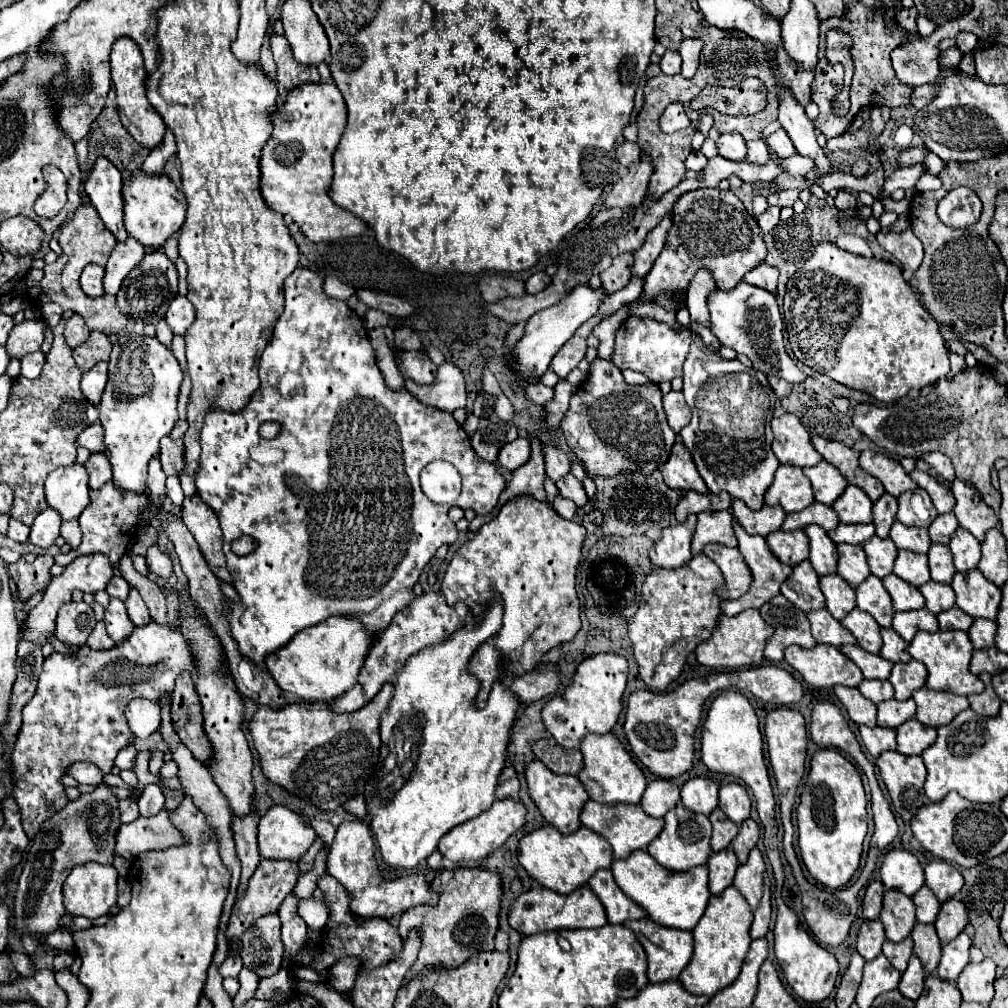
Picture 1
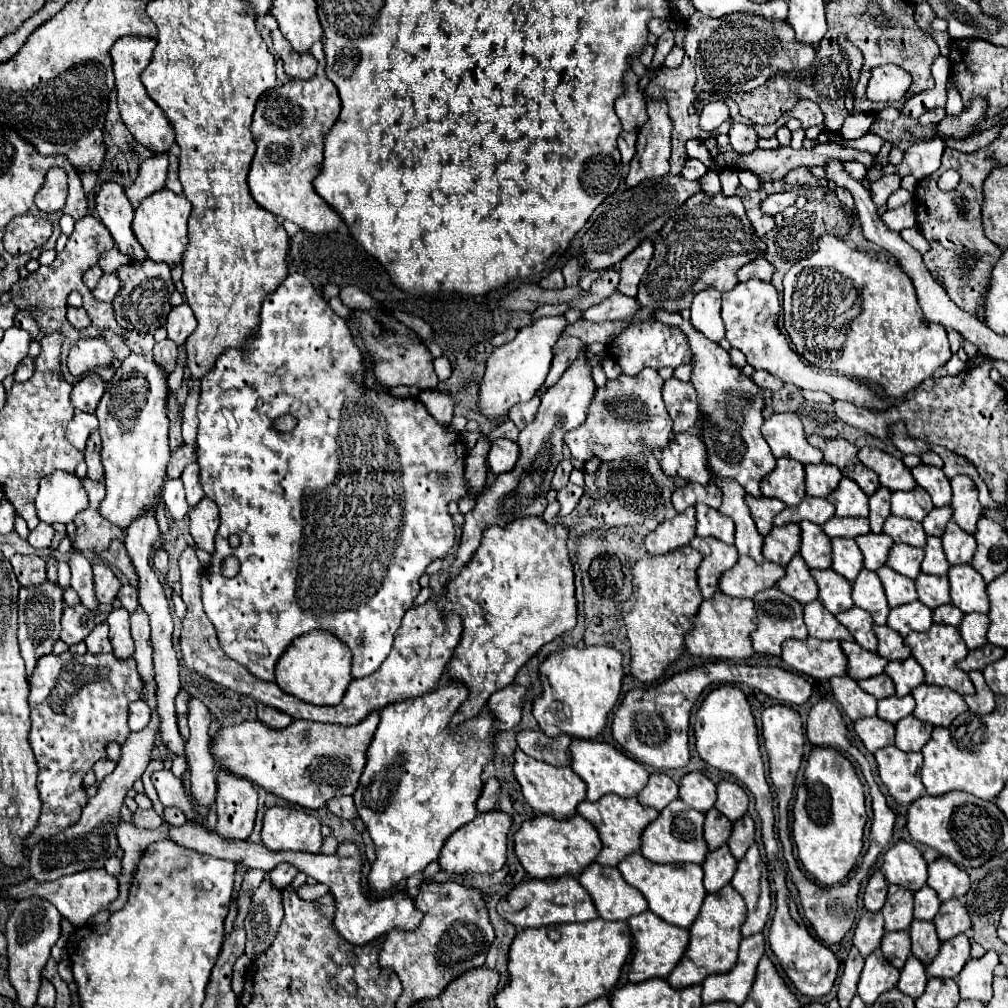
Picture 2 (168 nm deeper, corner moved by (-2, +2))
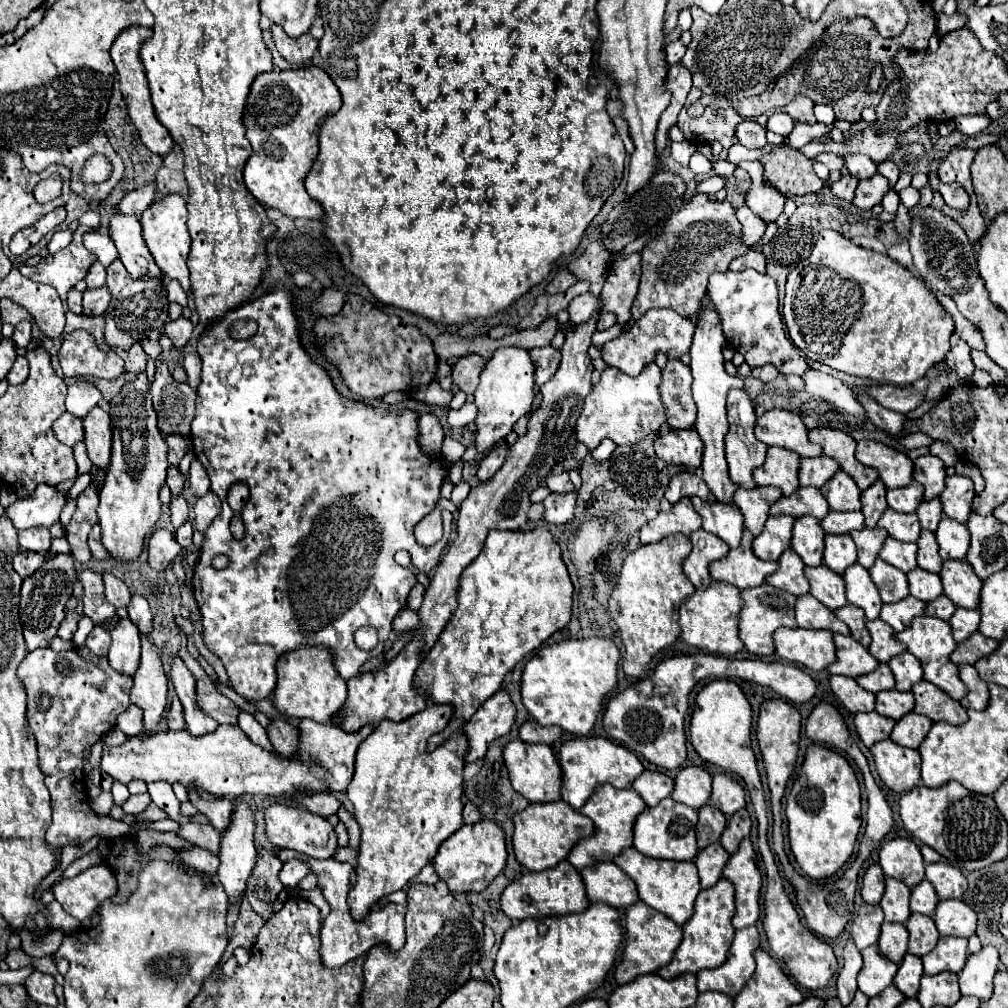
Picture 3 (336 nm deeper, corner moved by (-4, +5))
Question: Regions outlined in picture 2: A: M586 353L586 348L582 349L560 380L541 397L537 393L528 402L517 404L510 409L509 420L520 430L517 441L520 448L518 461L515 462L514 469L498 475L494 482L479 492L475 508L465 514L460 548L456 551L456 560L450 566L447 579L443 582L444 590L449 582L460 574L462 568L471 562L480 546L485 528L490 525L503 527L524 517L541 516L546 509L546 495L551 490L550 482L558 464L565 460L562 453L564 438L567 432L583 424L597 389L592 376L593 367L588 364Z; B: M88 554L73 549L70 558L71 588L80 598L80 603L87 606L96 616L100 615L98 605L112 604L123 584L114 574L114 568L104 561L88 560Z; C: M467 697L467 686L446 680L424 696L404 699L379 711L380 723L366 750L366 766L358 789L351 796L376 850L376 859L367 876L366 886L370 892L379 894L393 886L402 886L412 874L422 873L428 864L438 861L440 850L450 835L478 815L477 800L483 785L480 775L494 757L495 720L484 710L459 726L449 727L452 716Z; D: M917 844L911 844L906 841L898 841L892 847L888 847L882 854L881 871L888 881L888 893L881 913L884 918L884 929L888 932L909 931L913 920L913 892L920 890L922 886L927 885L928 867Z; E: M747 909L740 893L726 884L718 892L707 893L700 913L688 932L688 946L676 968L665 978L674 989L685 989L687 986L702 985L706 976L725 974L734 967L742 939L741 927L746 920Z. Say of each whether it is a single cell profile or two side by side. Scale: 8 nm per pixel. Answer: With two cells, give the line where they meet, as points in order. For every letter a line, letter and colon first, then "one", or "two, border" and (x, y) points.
A: two, border (541, 397), (535, 411), (535, 416), (520, 431)
B: two, border (93, 562), (91, 567), (94, 593), (100, 601)
C: one
D: two, border (889, 884), (902, 885), (912, 893)
E: one

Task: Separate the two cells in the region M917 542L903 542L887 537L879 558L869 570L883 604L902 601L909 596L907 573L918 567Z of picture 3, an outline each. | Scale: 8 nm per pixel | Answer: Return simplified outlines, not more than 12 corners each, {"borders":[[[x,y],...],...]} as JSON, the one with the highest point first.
{"borders":[[[889,536],[879,558],[909,573],[919,566],[917,542]],[[876,558],[869,573],[883,604],[909,596],[907,573]]]}

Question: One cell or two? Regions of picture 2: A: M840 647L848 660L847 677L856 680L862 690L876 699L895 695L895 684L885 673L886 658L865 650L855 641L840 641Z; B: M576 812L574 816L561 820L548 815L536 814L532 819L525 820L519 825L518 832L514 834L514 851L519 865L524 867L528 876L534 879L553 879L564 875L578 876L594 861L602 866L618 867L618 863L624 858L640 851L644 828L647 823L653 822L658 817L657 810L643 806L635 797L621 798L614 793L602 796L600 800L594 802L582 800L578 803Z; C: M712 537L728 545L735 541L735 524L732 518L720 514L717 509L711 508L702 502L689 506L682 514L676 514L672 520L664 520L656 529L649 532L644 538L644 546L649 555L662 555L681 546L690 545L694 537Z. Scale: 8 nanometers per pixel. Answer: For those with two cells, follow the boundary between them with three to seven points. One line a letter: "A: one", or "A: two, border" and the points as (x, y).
A: two, border (884, 673), (878, 673), (857, 681)
B: two, border (577, 814), (579, 813), (587, 819), (597, 830), (601, 849), (595, 857), (595, 861)
C: two, border (695, 506), (695, 533), (697, 535)

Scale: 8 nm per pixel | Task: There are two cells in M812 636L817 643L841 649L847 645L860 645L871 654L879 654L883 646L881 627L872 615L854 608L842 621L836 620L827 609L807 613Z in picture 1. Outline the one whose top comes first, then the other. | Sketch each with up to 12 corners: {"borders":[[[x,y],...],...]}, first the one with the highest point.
{"borders":[[[854,608],[841,621],[871,654],[883,646],[872,615]],[[827,609],[807,613],[817,643],[841,649],[856,637]]]}

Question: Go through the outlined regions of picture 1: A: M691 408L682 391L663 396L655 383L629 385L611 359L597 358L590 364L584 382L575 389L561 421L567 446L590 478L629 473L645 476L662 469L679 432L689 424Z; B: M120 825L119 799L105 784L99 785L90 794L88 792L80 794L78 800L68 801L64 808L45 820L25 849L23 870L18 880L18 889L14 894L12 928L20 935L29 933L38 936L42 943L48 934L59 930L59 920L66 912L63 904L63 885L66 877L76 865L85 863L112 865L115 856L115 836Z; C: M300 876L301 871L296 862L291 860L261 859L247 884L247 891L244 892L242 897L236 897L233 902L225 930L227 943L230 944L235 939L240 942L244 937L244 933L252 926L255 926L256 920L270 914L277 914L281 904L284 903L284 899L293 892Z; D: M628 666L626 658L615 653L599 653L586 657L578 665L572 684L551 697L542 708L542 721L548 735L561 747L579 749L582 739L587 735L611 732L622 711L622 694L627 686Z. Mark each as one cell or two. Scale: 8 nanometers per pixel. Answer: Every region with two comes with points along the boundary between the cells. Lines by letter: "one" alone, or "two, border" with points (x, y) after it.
A: two, border (663, 396), (662, 409), (667, 424), (677, 436)
B: one
C: one
D: one

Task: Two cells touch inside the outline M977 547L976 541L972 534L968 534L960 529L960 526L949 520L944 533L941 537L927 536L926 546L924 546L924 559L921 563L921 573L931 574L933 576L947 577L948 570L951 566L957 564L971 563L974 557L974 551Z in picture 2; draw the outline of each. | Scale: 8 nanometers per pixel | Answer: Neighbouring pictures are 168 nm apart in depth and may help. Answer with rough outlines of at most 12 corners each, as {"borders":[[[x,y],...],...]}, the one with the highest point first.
{"borders":[[[952,519],[940,541],[951,566],[971,563],[974,536]],[[927,536],[921,573],[947,577],[940,537]]]}

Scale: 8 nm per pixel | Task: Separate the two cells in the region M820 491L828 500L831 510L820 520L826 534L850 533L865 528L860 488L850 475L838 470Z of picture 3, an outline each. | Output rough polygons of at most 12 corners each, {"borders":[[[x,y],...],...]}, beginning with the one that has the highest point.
{"borders":[[[838,470],[820,488],[831,511],[861,511],[861,492]],[[829,511],[820,526],[826,534],[865,528],[861,511]]]}

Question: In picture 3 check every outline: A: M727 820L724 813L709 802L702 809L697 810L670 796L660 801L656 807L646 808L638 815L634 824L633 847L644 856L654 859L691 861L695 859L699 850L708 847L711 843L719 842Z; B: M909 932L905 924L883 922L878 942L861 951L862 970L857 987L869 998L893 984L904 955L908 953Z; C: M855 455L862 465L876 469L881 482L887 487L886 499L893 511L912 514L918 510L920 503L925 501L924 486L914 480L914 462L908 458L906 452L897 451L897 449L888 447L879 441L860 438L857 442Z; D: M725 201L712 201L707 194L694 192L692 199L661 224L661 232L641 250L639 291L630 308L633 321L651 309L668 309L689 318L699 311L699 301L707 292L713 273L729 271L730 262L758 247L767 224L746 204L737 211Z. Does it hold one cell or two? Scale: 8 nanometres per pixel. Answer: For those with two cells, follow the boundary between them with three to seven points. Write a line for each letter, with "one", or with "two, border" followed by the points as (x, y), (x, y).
A: two, border (699, 810), (695, 827), (696, 843), (699, 849)
B: two, border (877, 944), (878, 949), (884, 955), (899, 965)
C: two, border (914, 481), (908, 486), (887, 490)
D: two, border (736, 211), (736, 218), (741, 227), (741, 238), (751, 247)

